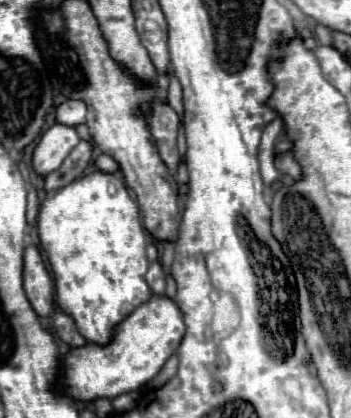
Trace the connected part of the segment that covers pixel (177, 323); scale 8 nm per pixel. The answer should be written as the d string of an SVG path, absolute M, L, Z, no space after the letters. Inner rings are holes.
M152 296L144 306L138 306L120 326L116 326L116 334L112 334L112 342L100 346L94 342L86 342L80 348L70 348L70 352L60 360L60 366L64 366L64 386L68 386L68 394L72 394L72 400L90 402L96 398L114 398L132 390L142 388L148 380L152 380L164 362L176 352L182 336L186 332L182 312L176 306L174 300L166 296Z

